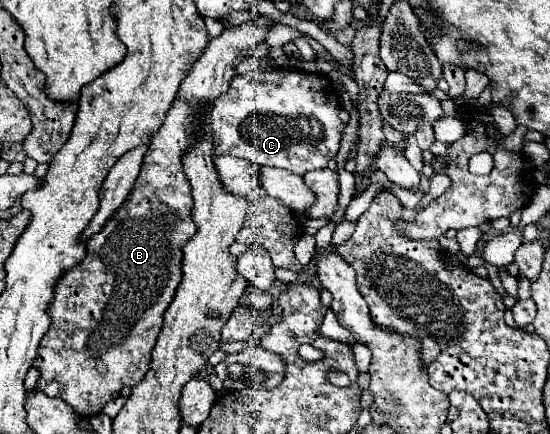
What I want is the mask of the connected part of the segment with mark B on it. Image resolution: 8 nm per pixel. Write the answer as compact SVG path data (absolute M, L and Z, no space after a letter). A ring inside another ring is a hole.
M256 16L252 22L226 28L220 36L210 38L202 60L194 64L190 76L182 82L178 98L166 114L162 128L152 134L150 150L144 156L142 170L130 192L132 198L126 198L104 228L86 242L86 258L98 258L98 262L90 262L96 264L94 268L98 270L92 272L94 268L90 266L78 266L66 272L56 284L56 296L50 306L52 324L40 342L34 366L40 370L40 392L46 392L46 396L52 398L62 398L80 416L94 416L102 412L106 402L118 398L124 386L136 386L150 368L152 348L162 328L162 314L170 306L182 280L182 248L198 230L192 220L192 188L186 174L182 174L182 156L198 142L200 126L212 112L214 100L228 90L240 60L250 48L264 42L264 34L272 24L274 22L266 16Z

